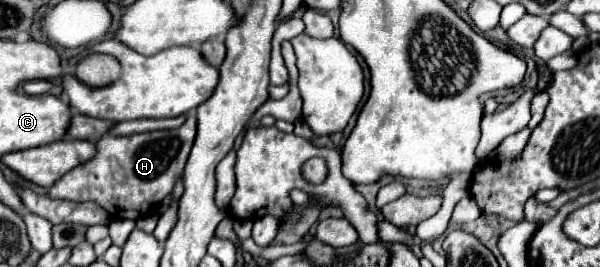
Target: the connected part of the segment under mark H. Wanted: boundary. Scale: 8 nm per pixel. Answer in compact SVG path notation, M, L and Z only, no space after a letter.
M188 112L186 122L176 130L144 132L132 136L106 134L96 142L96 154L66 172L48 188L50 198L96 202L112 218L138 220L146 212L154 212L166 194L172 192L176 178L182 176L190 148L196 138L196 114Z

